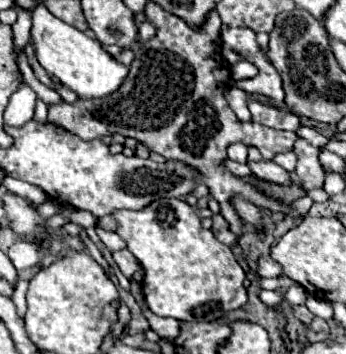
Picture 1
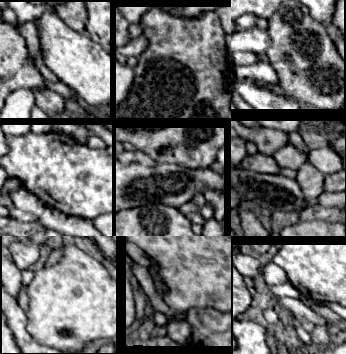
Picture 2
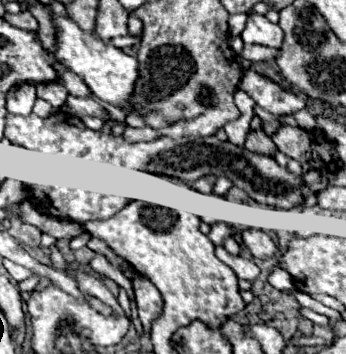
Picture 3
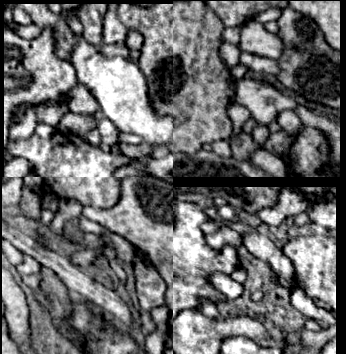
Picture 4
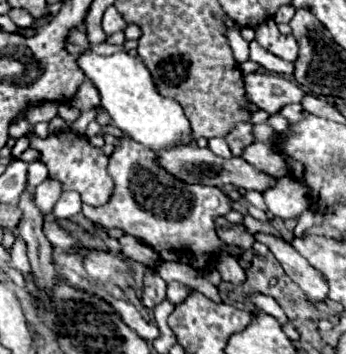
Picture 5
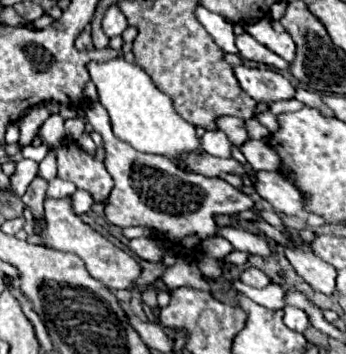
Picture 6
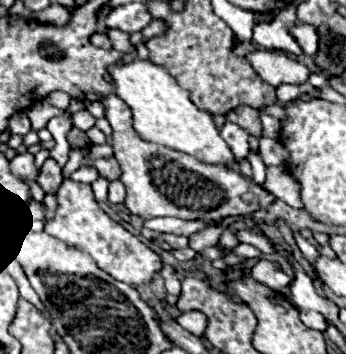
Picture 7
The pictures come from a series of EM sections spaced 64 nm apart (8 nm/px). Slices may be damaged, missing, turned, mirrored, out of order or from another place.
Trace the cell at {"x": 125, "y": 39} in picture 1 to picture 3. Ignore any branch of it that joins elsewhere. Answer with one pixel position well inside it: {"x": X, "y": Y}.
{"x": 112, "y": 21}

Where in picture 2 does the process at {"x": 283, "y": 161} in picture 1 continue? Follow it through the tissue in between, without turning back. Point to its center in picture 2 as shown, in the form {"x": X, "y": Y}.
{"x": 291, "y": 157}

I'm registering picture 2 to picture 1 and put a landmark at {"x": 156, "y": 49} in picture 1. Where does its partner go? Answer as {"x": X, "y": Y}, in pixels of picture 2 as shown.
{"x": 157, "y": 57}

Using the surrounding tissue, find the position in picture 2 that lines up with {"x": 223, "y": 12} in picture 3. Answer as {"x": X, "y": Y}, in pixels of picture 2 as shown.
{"x": 223, "y": 32}

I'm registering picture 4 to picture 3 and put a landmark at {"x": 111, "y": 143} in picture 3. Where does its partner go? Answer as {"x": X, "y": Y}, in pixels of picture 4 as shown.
{"x": 114, "y": 161}

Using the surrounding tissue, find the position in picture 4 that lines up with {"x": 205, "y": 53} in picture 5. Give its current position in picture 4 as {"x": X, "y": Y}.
{"x": 193, "y": 54}

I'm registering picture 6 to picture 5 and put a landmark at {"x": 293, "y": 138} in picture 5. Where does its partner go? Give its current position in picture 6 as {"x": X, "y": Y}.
{"x": 293, "y": 139}

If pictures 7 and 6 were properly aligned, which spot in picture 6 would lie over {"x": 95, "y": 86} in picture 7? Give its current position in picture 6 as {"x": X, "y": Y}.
{"x": 84, "y": 93}

